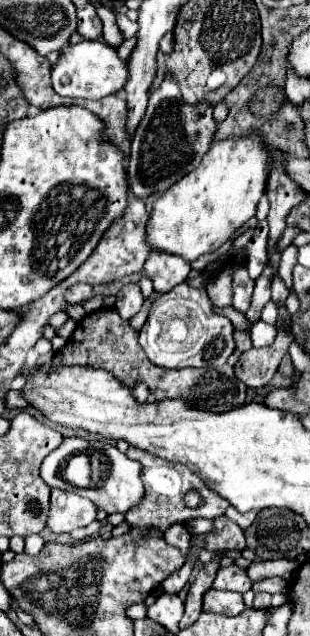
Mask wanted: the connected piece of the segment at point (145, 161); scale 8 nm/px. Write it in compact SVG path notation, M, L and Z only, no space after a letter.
M166 77L152 93L146 115L132 137L128 163L130 191L140 199L154 193L162 195L168 187L198 167L204 153L210 149L214 131L216 123L212 119L212 105L186 105L178 85Z

